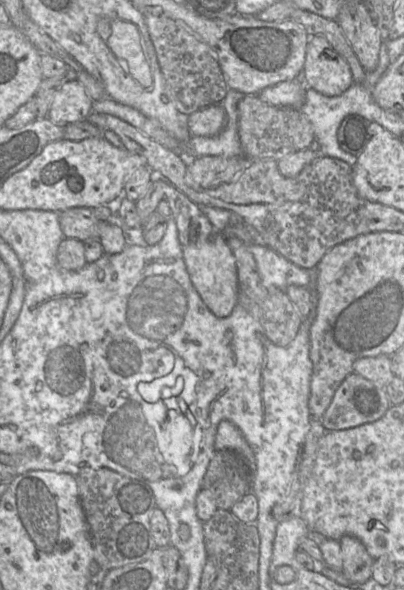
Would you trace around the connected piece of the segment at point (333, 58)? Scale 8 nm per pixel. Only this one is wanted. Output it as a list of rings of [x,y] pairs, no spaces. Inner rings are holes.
[[[322,35],[309,38],[302,80],[307,87],[325,96],[338,96],[354,82],[347,61]]]

